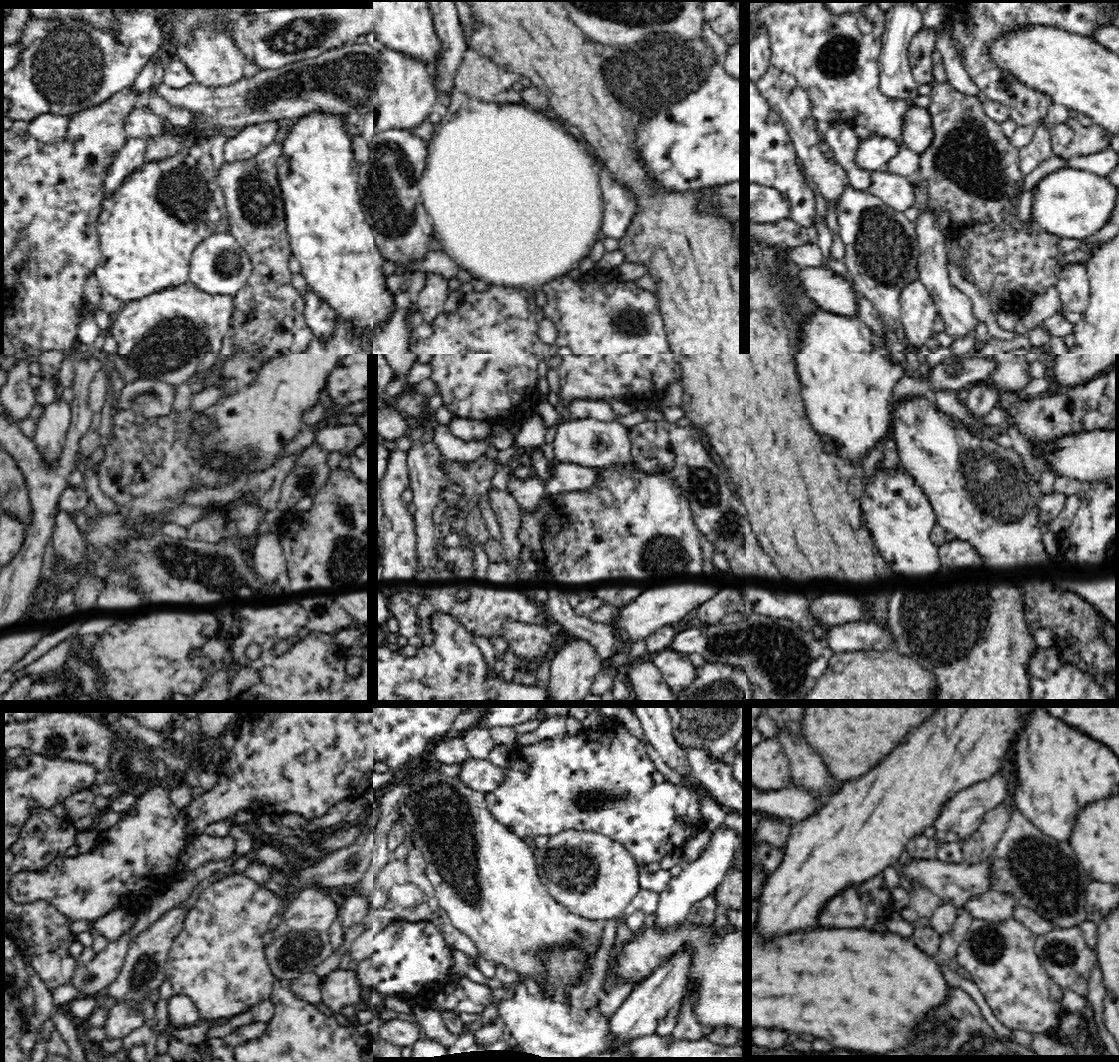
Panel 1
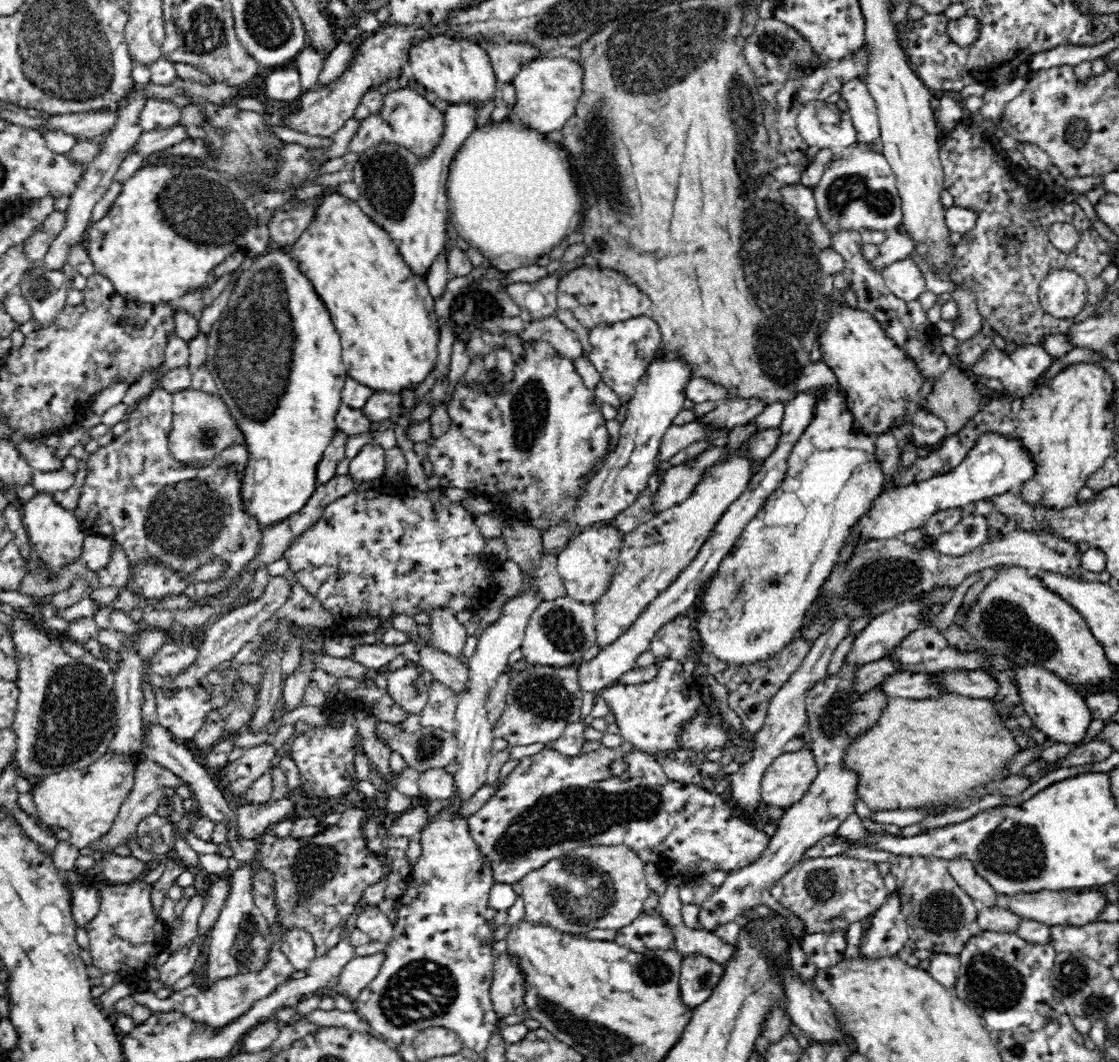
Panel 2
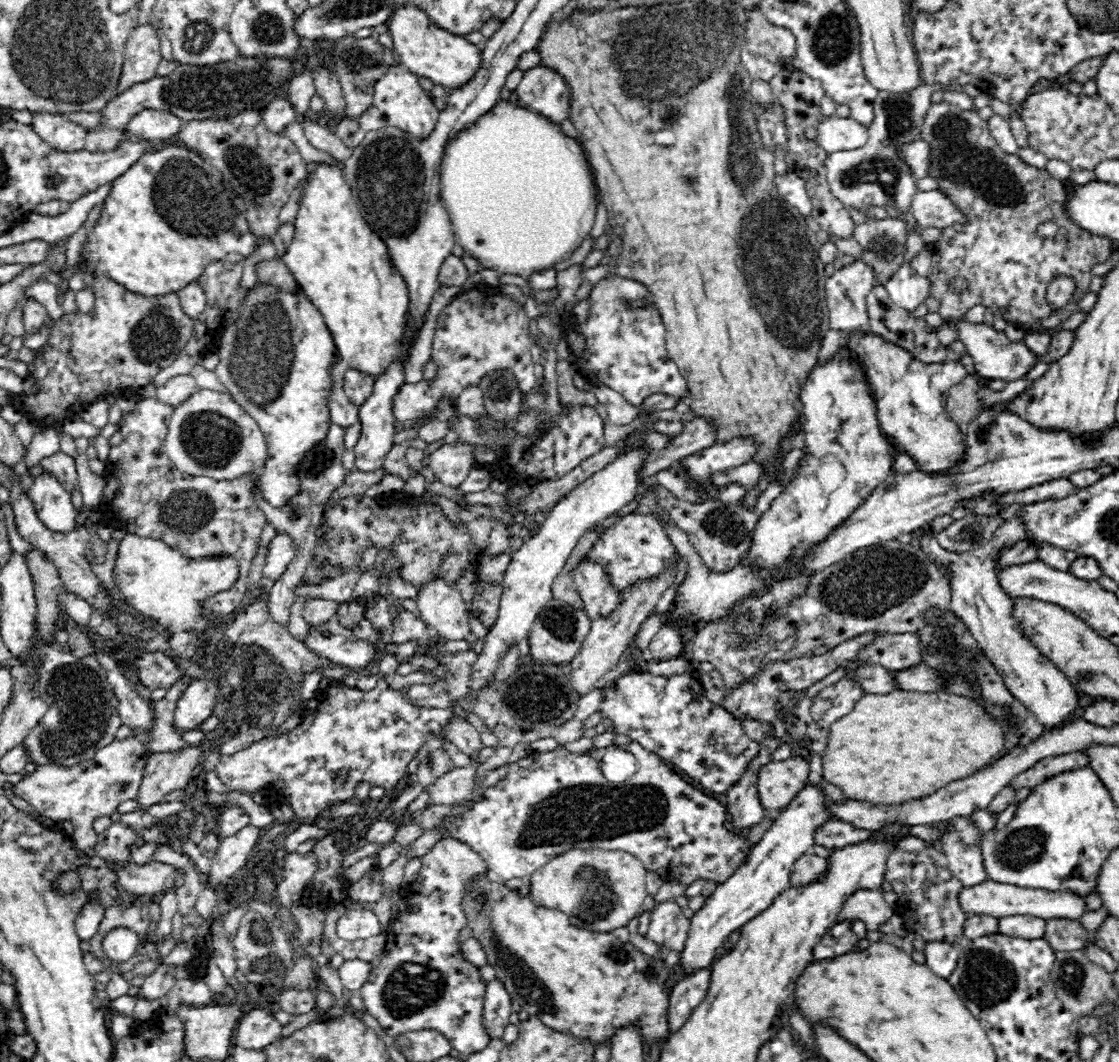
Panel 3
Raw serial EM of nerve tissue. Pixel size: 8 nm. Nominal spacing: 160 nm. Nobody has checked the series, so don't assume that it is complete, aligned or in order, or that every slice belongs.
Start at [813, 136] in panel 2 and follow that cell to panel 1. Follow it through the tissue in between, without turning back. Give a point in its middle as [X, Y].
[875, 152]

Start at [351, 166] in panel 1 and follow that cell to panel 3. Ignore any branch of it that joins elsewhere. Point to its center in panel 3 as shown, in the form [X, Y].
[345, 271]

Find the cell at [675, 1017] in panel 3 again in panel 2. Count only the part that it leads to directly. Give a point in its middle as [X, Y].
[699, 978]

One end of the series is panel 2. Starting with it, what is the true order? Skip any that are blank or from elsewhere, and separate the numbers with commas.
2, 3, 1

